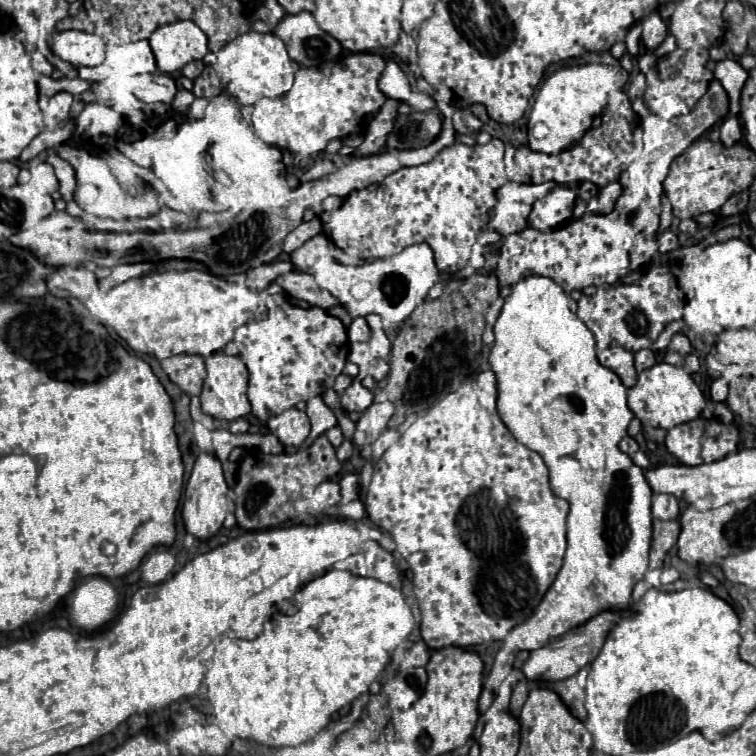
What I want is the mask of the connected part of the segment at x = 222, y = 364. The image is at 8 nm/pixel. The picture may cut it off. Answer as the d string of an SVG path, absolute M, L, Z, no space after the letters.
M215 352L205 358L207 364L207 378L203 382L201 392L201 408L205 414L217 418L217 420L237 420L251 412L251 404L247 398L247 386L249 386L249 370L243 364L239 356L227 356L223 352Z

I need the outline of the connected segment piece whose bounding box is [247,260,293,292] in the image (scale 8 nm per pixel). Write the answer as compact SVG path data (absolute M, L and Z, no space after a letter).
M277 260L277 262L271 262L271 264L263 264L259 268L253 268L247 272L247 286L251 290L265 290L277 276L279 272L283 270L291 270L293 266L287 262L287 260Z

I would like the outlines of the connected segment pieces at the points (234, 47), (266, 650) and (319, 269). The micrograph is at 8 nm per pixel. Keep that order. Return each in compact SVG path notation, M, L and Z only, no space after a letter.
M245 32L217 52L217 74L221 78L221 86L241 106L255 104L261 98L283 96L291 90L297 70L299 64L289 58L283 40L279 40L275 34Z
M331 568L323 576L305 582L291 602L295 614L279 614L255 640L223 636L215 646L205 686L213 706L213 720L229 738L253 740L273 748L299 746L311 740L331 722L333 714L369 690L369 684L387 666L391 652L413 630L413 616L401 590L347 570Z
M413 244L387 260L373 260L359 266L343 266L337 260L319 264L313 268L313 278L319 288L329 290L353 318L377 312L383 320L401 324L425 300L429 288L437 282L437 268L431 248L427 248L427 244Z

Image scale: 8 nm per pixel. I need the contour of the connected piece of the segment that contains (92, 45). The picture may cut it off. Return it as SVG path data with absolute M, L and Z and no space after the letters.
M59 30L49 34L49 46L55 56L73 66L97 66L103 62L103 40L79 30Z

